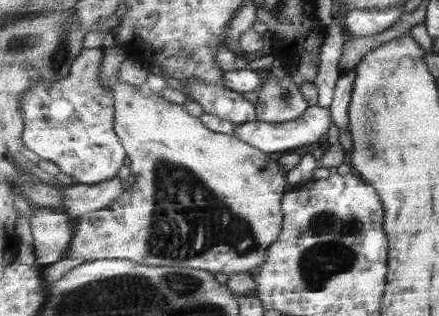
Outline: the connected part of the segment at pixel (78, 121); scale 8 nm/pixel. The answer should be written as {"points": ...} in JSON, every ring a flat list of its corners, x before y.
{"points":[[96,47,96,48,84,48,82,53,78,55,78,59,74,61,71,67,71,72,69,76,61,80,40,80,38,84,34,84,30,90,24,92,24,96,22,96,22,111,24,111,24,123,25,130,23,131,23,143,28,155,30,155,34,159,44,159,44,161,52,161,59,165,61,171,66,175,72,177,74,183,77,184,98,184,101,182,108,182,110,179,116,178,118,175,118,171,124,167,124,163,126,163,127,151,123,146,122,140,120,140,120,136,116,134,116,98,114,98,114,92,112,92,112,88,108,88,108,86,104,86,104,82,100,80,100,75,102,75,102,59,104,59,104,48]]}

